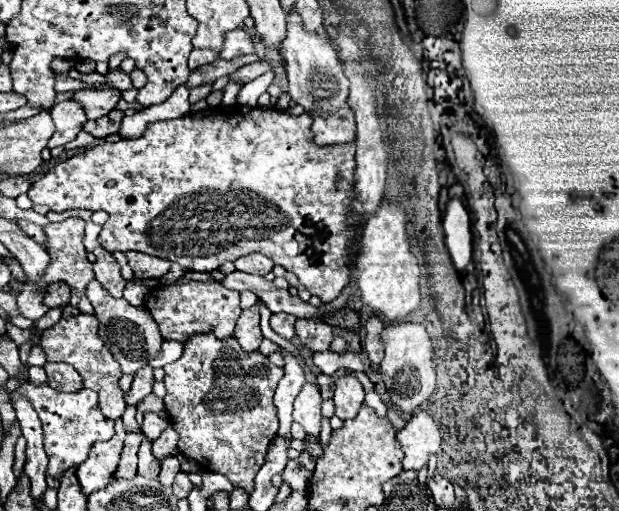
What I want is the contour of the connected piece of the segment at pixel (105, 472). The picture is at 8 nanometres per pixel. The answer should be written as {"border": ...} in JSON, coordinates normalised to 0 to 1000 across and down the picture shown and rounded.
{"border":[[[187,824],[187,855],[168,867],[155,867],[142,890],[142,898],[126,914],[123,930],[126,941],[132,949],[136,969],[145,969],[158,957],[168,957],[184,933],[181,926],[187,926],[187,910],[194,902],[194,886],[200,875],[200,851],[204,840],[197,832],[197,824]]]}

